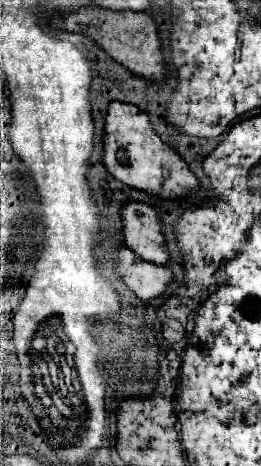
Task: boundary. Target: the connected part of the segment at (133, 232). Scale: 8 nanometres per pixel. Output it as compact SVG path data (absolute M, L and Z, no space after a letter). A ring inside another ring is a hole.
M129 201L121 207L121 223L123 223L123 239L125 245L143 261L151 261L157 265L167 263L165 239L161 235L161 225L157 213L151 205Z

